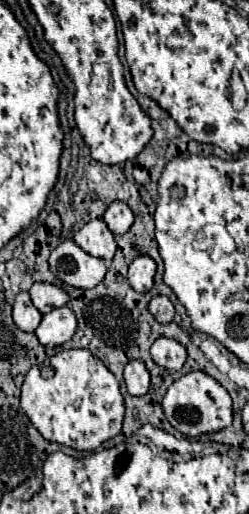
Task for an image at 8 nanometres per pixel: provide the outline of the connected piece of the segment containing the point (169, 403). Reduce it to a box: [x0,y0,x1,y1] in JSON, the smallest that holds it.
[161,372,233,438]

